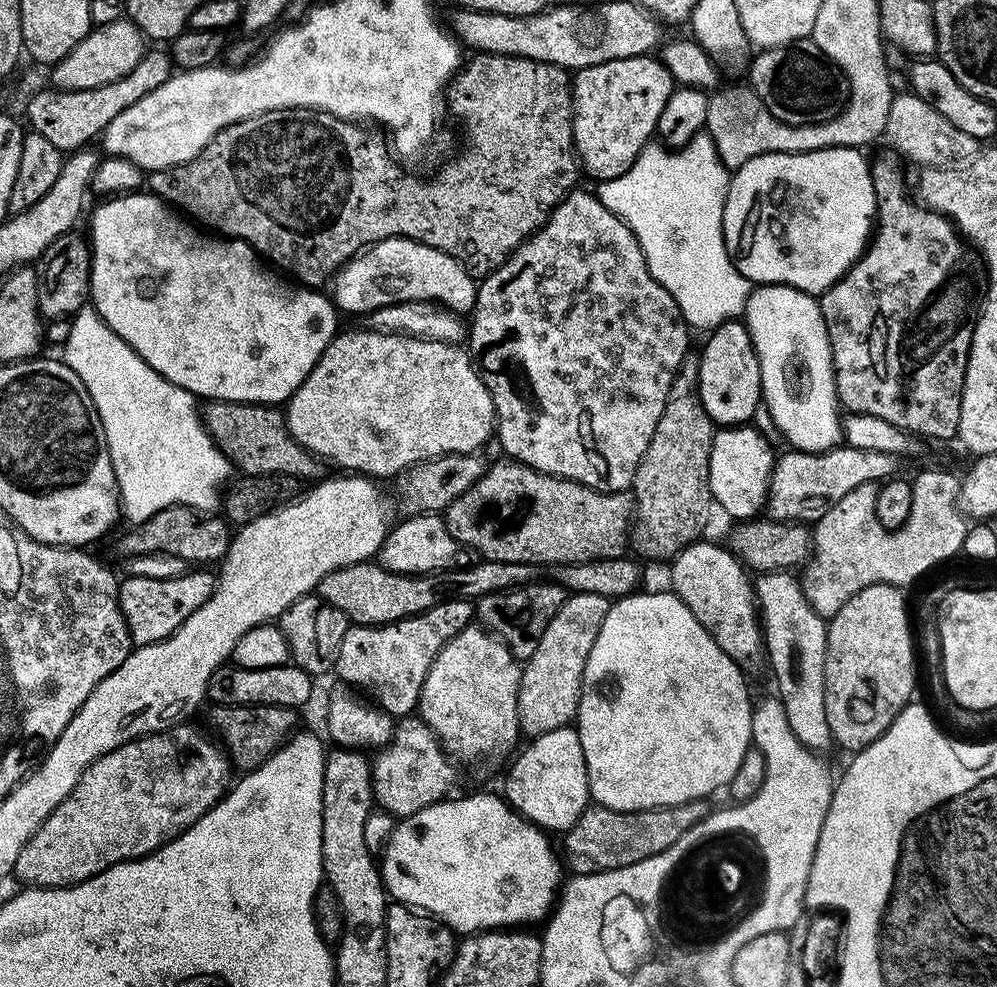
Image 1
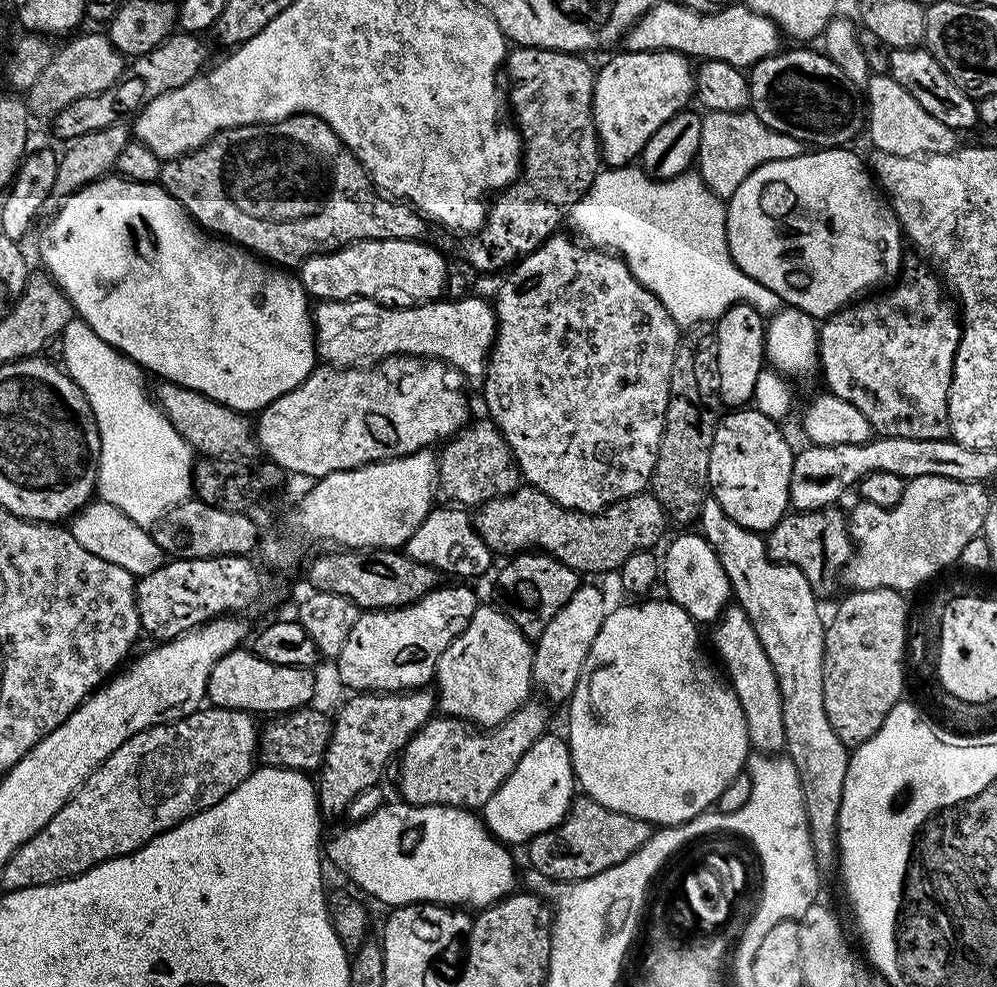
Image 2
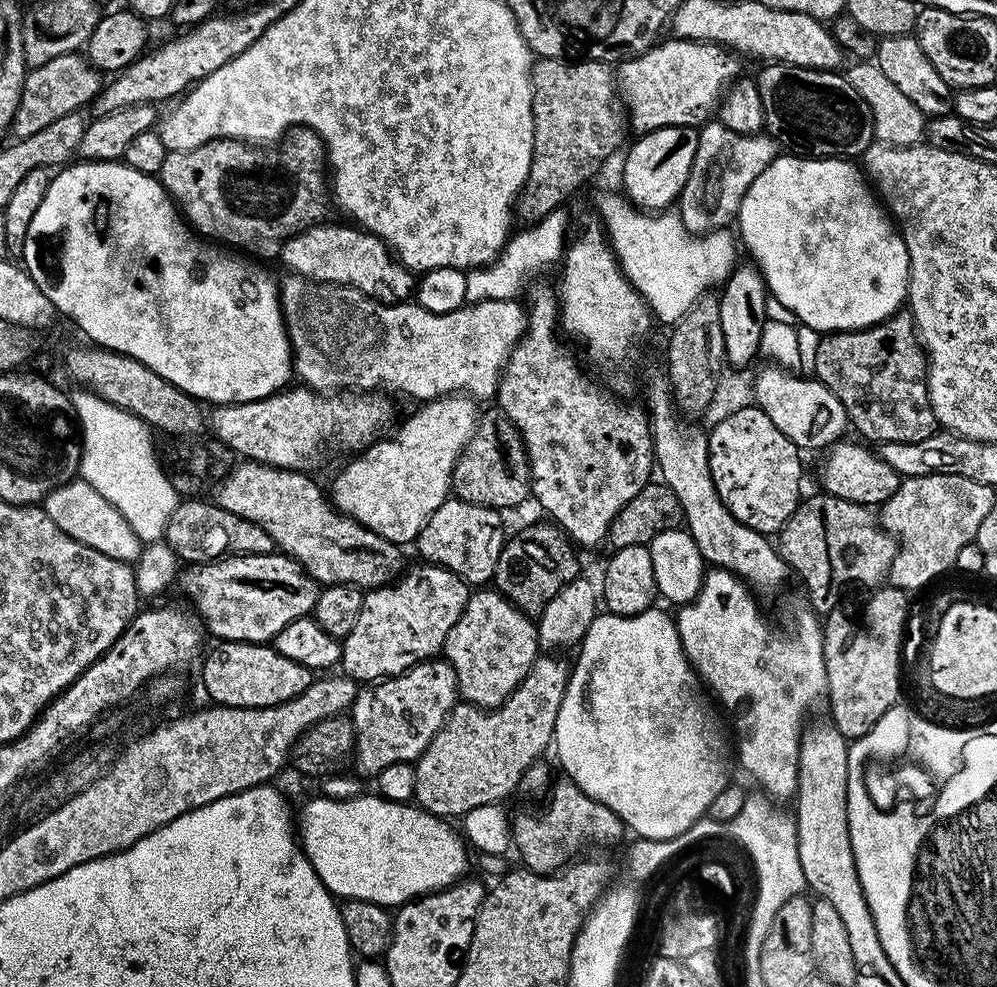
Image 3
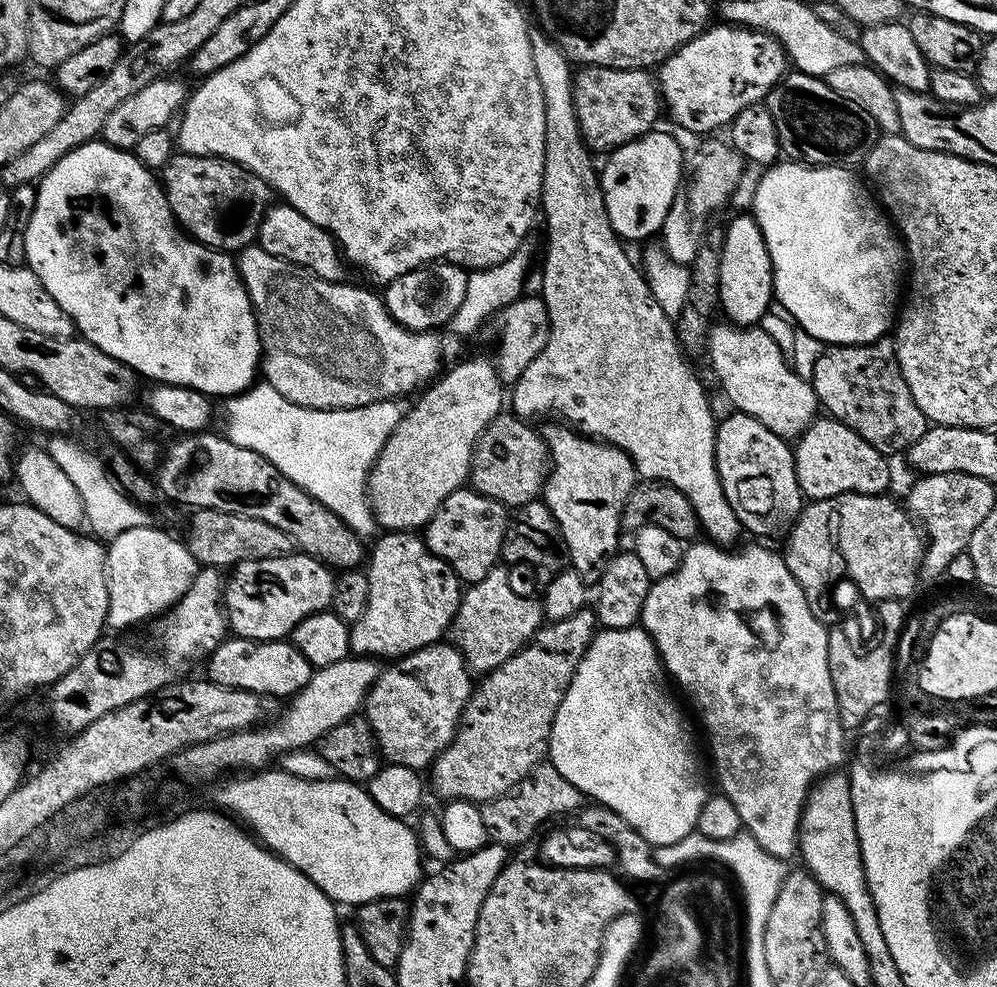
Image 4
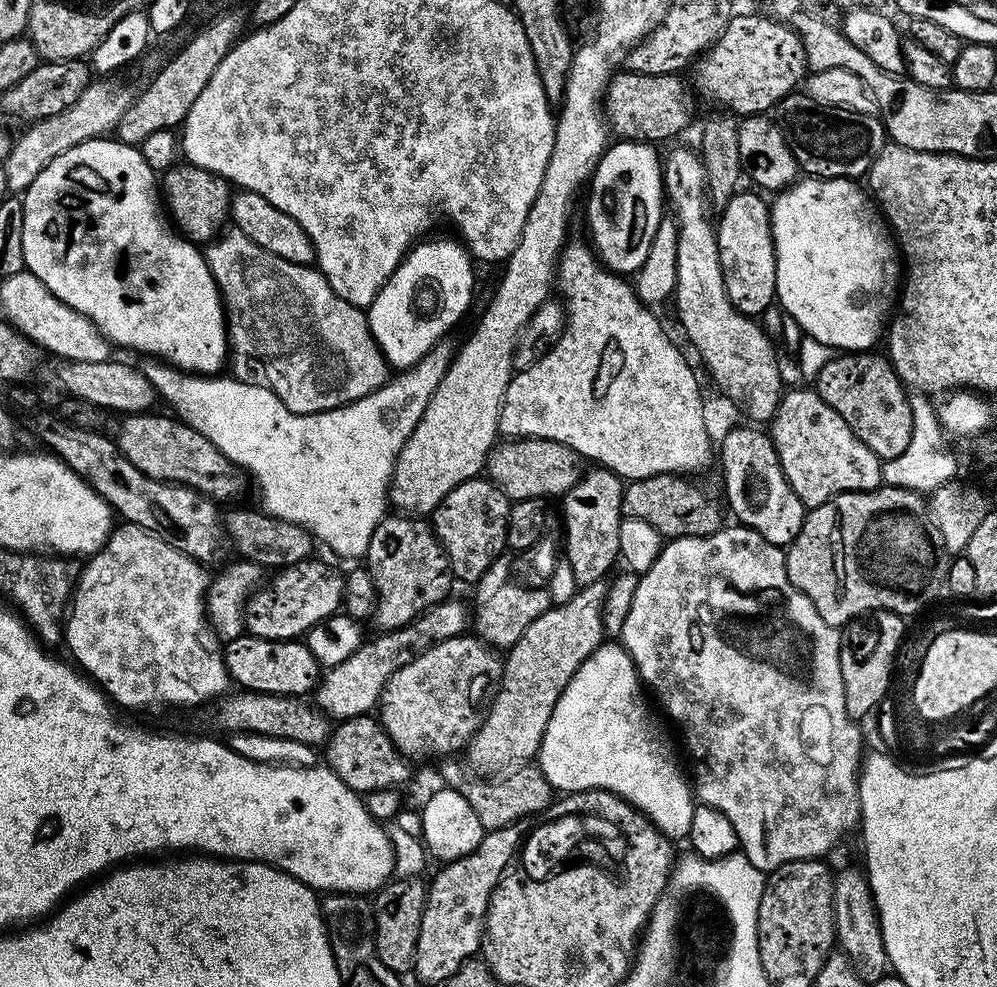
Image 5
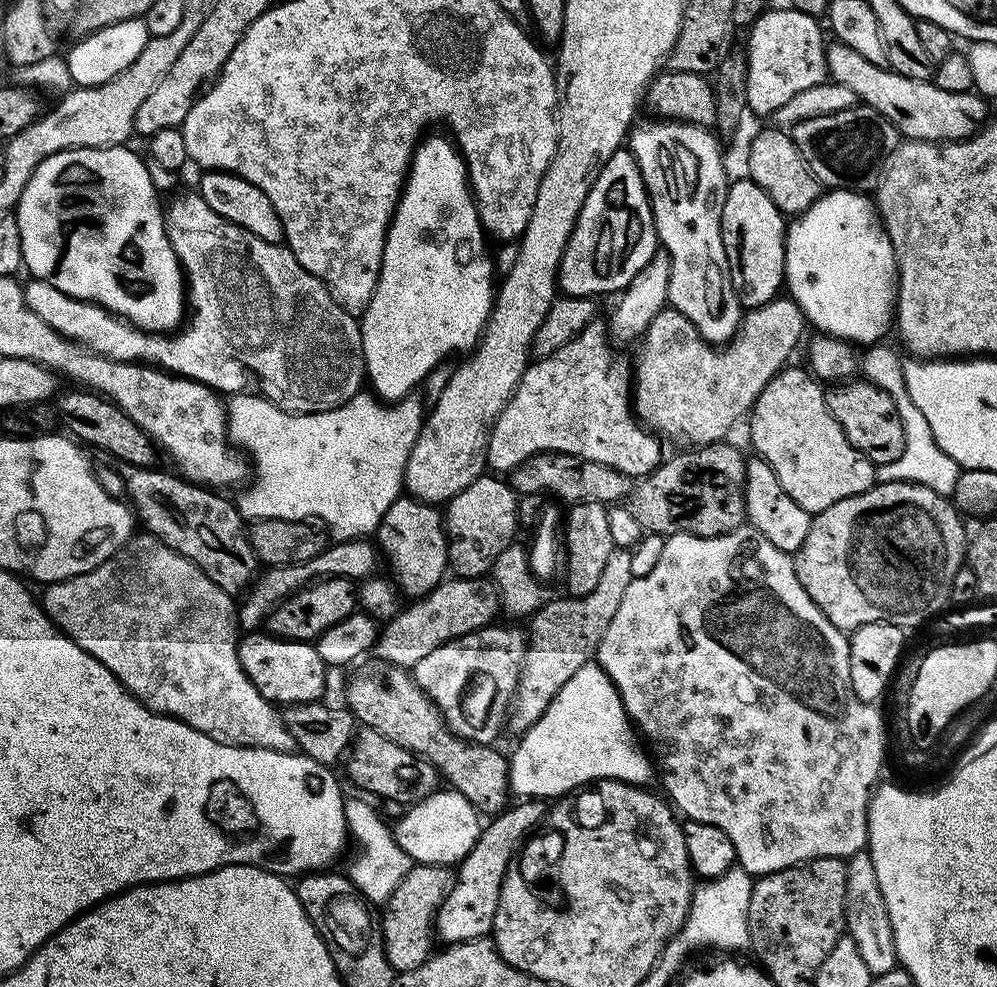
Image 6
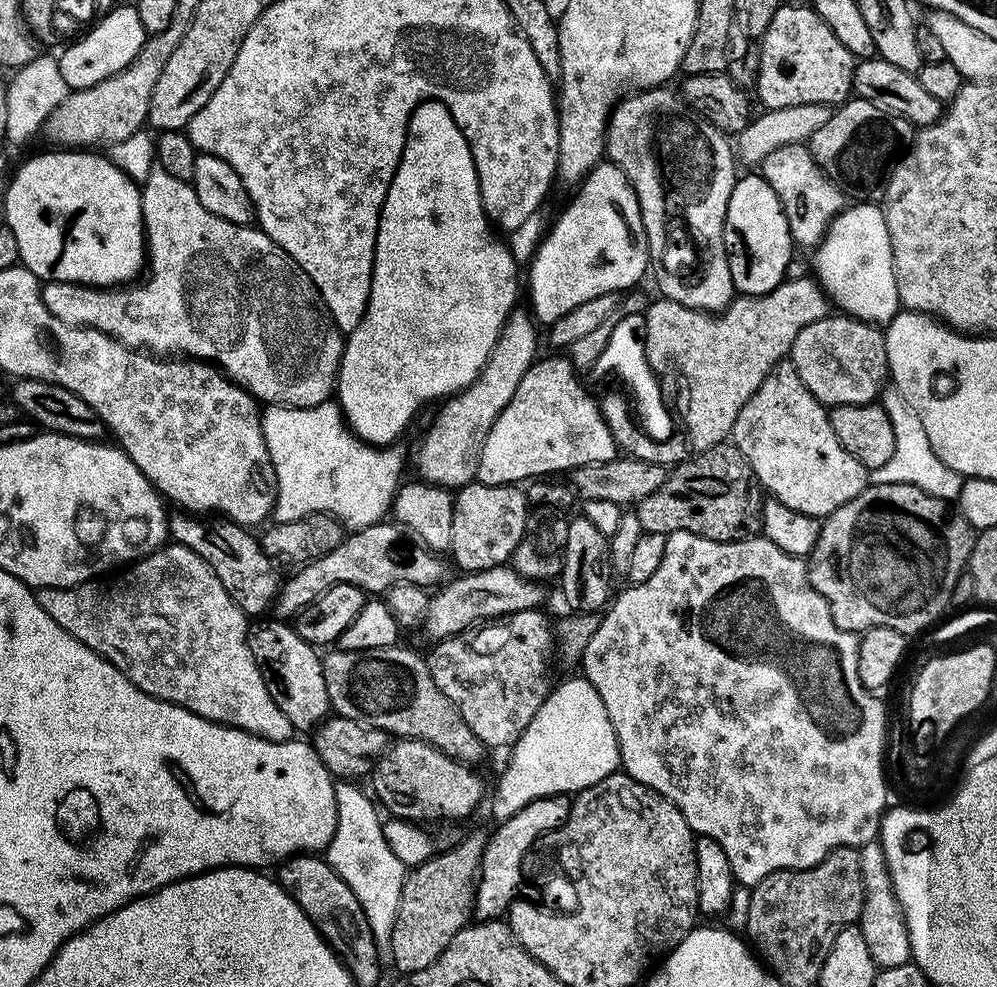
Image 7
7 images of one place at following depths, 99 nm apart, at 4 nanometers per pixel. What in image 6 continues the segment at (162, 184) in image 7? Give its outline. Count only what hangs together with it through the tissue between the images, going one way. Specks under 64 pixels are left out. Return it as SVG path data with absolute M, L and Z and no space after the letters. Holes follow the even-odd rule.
M195 191L188 192L185 196L170 201L169 204L167 201L164 228L168 231L174 254L180 259L180 267L186 270L186 304L190 309L190 315L179 330L173 331L171 334L144 332L136 325L129 324L127 320L117 316L116 313L106 311L100 304L94 304L91 300L79 300L70 294L62 294L62 290L58 290L58 286L50 286L50 282L35 278L29 279L29 284L23 285L26 306L30 310L34 310L34 314L38 314L38 318L42 318L42 322L46 322L46 326L50 326L50 330L54 330L59 336L73 340L75 344L80 344L83 348L88 348L100 356L107 356L109 360L117 360L119 364L149 362L175 375L187 376L189 380L197 380L199 384L205 384L207 388L214 388L220 394L259 393L286 412L309 413L334 410L336 407L342 407L344 403L350 402L350 398L354 398L361 392L366 384L366 373L359 319L332 297L331 292L317 276L310 274L310 270L303 268L298 262L298 258L294 258L294 254L287 246L283 243L266 242L262 238L250 234L242 226L222 218L222 214L214 214L214 210L210 210L210 206L206 206L204 199Z

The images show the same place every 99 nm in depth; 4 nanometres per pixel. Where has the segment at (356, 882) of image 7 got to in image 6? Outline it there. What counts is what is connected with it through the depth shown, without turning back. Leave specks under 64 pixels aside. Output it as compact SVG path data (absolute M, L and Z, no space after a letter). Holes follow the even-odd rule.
M349 797L344 802L344 813L348 822L351 839L358 842L360 852L353 860L348 875L355 886L372 904L382 904L397 888L399 882L412 868L413 861L400 848L395 840L391 825L386 824L379 814L364 800L363 797Z

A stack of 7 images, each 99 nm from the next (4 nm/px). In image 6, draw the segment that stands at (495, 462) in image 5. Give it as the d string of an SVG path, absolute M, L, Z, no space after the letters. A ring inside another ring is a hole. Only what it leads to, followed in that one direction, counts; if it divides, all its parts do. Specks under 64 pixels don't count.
M538 452L535 456L526 458L526 462L512 469L510 483L512 491L520 496L547 494L557 501L565 500L565 505L568 506L580 502L598 502L605 506L616 506L627 501L634 487L633 477L622 474L622 470L614 470L614 466L606 466L602 462L590 462L590 458L578 458L565 452Z

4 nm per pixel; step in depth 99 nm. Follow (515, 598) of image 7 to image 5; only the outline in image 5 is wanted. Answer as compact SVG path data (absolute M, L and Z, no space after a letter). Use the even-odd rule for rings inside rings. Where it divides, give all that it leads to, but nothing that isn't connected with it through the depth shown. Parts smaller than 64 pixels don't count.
M449 598L441 604L435 604L430 610L421 612L415 620L393 632L381 631L380 636L361 644L346 662L338 662L338 666L327 669L320 677L320 683L314 689L314 703L329 718L339 722L355 716L367 716L380 703L380 695L384 692L386 682L406 666L406 662L414 662L429 648L446 638L465 635L470 624L470 608L460 600Z

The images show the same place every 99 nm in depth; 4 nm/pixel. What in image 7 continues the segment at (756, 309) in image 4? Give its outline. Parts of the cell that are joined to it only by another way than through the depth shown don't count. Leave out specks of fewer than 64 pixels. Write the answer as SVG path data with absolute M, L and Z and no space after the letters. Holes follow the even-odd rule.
M741 175L732 187L724 219L724 248L728 251L732 287L741 296L766 294L789 275L788 263L794 251L790 226L778 194L774 194L764 175Z

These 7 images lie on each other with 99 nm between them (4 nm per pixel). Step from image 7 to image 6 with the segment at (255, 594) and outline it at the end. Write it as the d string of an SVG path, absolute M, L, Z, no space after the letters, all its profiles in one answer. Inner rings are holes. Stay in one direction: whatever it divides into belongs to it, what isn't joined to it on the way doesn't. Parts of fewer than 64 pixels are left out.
M121 463L119 468L124 488L128 491L127 503L134 509L135 519L144 523L143 531L147 535L157 536L163 544L194 562L194 566L198 566L202 574L206 574L206 578L210 578L210 582L214 582L214 586L221 588L228 596L236 598L247 593L258 576L256 551L248 540L245 517L241 516L239 507L232 500L230 502L224 497L227 495L207 486L191 484L179 474L171 476L168 472L155 472L157 469L152 466L138 468L134 464Z

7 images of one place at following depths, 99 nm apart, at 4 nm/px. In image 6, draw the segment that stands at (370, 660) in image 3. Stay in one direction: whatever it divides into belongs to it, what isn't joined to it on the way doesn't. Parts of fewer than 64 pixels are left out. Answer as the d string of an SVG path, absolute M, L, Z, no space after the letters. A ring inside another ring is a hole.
M407 494L401 495L390 510L382 514L382 522L374 533L374 543L386 564L388 560L392 567L390 575L405 597L424 597L442 583L449 571L448 536L444 533L444 518L437 505L425 504Z

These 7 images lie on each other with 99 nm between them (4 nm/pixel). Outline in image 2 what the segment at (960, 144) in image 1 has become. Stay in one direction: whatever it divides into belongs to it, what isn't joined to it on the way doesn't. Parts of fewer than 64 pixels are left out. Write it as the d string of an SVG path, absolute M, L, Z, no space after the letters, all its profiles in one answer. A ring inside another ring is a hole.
M876 74L869 79L866 85L868 91L868 128L866 124L866 136L872 139L873 149L876 152L885 152L886 154L898 154L899 156L929 156L930 154L946 154L954 152L958 147L958 133L956 129L950 126L942 126L938 118L933 118L894 82L894 78L887 74Z

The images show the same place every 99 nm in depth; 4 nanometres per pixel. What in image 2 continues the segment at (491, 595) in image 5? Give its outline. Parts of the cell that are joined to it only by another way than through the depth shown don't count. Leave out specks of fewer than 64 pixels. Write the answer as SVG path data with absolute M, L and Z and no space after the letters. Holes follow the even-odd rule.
M477 606L470 626L446 646L436 667L434 691L439 711L484 730L495 728L533 695L533 651L533 641L527 640L504 612L495 606Z

